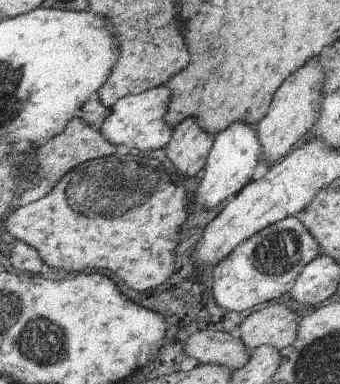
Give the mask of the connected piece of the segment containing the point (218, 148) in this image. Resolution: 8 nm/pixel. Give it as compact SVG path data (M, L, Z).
M243 121L231 123L226 129L218 132L213 141L207 162L201 171L202 178L196 189L194 201L199 203L199 207L201 204L210 209L222 203L226 197L236 195L251 182L262 155L263 149L257 136L256 124Z

